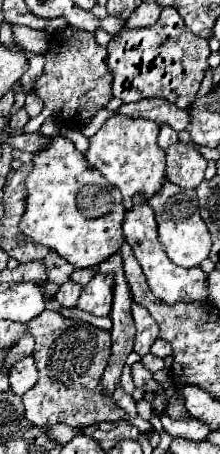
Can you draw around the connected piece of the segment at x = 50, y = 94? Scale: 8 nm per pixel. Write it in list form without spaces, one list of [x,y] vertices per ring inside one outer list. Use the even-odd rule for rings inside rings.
[[[67,27],[59,33],[53,33],[51,37],[51,47],[47,47],[47,53],[45,53],[45,69],[43,69],[43,75],[37,79],[35,83],[35,95],[41,97],[43,101],[43,111],[35,117],[35,119],[29,119],[29,123],[23,127],[23,133],[37,133],[39,127],[43,125],[45,119],[63,119],[67,123],[73,123],[73,125],[83,125],[87,123],[89,119],[95,117],[95,113],[103,107],[107,107],[107,103],[113,99],[111,95],[111,71],[107,67],[107,49],[101,47],[93,33],[89,31],[83,31],[83,29],[73,29],[73,27]]]

